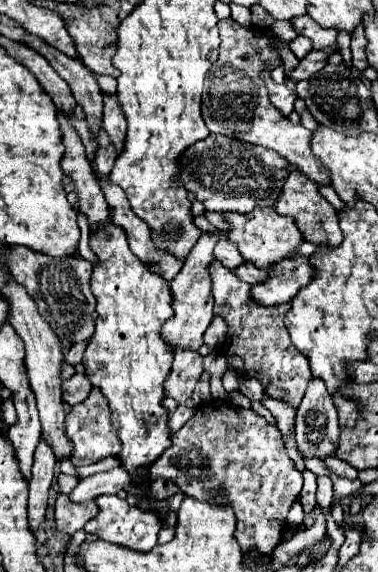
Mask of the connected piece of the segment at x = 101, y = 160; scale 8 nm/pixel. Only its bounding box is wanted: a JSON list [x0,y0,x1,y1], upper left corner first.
[96,145,116,175]

